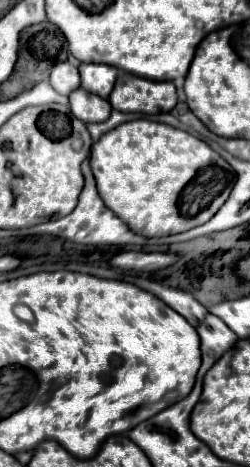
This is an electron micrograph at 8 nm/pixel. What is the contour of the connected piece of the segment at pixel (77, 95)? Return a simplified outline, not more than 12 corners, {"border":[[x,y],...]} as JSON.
{"border":[[76,89],[72,113],[84,123],[106,121],[112,107],[106,99]]}

